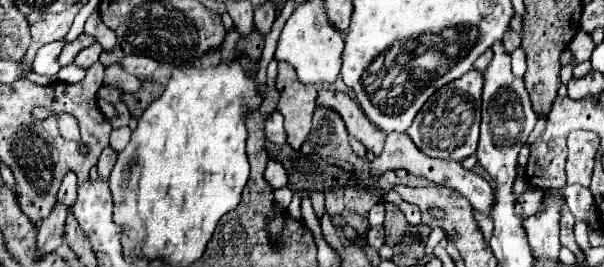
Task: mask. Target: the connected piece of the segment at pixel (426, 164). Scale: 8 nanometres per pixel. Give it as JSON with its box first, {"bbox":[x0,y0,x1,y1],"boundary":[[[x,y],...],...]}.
{"bbox":[369,133,493,213],"boundary":[[[389,133],[389,135],[387,135],[387,141],[385,141],[383,153],[377,155],[377,157],[369,163],[369,173],[371,173],[373,181],[377,181],[385,171],[391,171],[391,169],[393,169],[393,171],[395,171],[395,169],[405,169],[407,173],[411,173],[411,175],[415,175],[415,177],[421,177],[421,179],[427,179],[427,181],[431,181],[433,185],[451,187],[451,189],[455,189],[457,193],[461,193],[463,197],[467,197],[467,199],[471,201],[471,205],[473,205],[477,211],[489,213],[489,209],[493,207],[493,189],[491,189],[491,185],[489,185],[483,177],[479,177],[477,173],[471,175],[471,171],[463,169],[461,163],[423,155],[423,153],[413,145],[413,141],[407,137],[407,133]]]}

